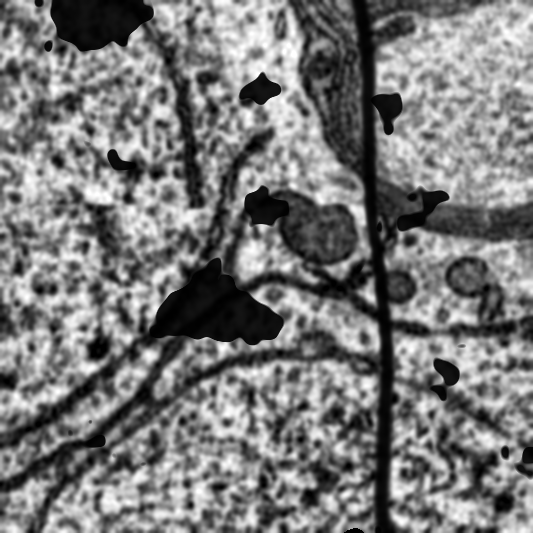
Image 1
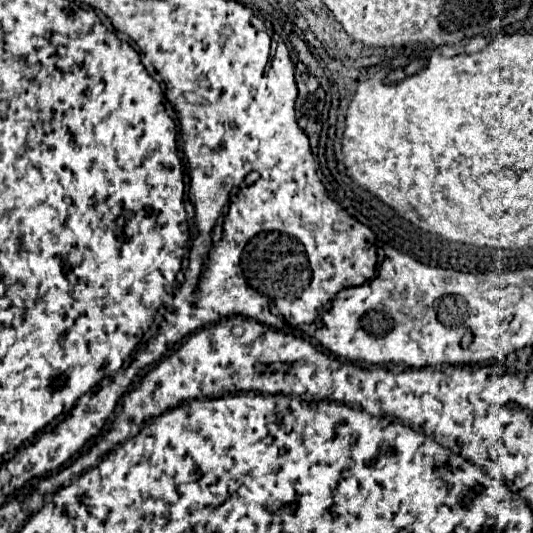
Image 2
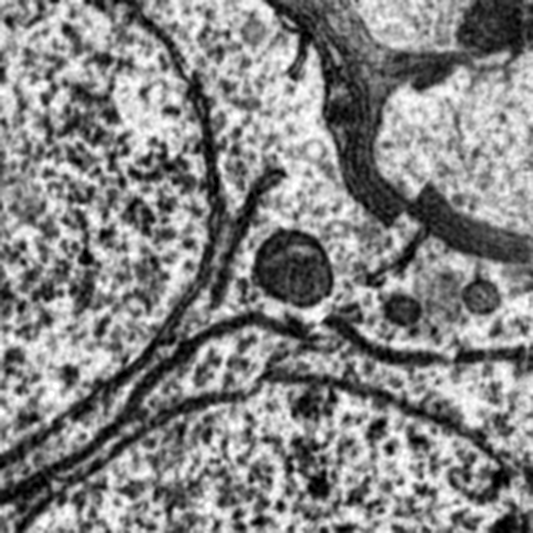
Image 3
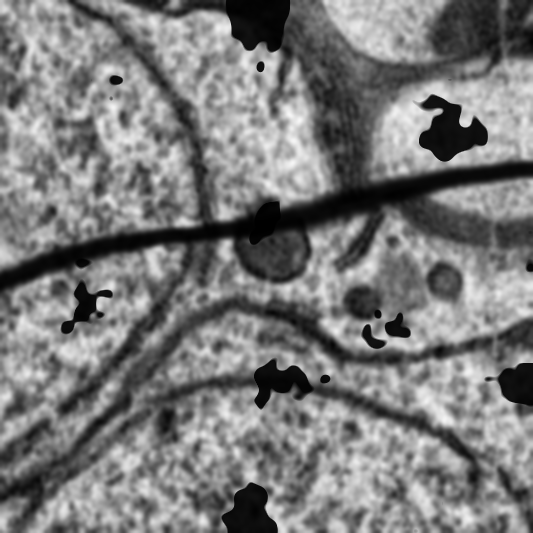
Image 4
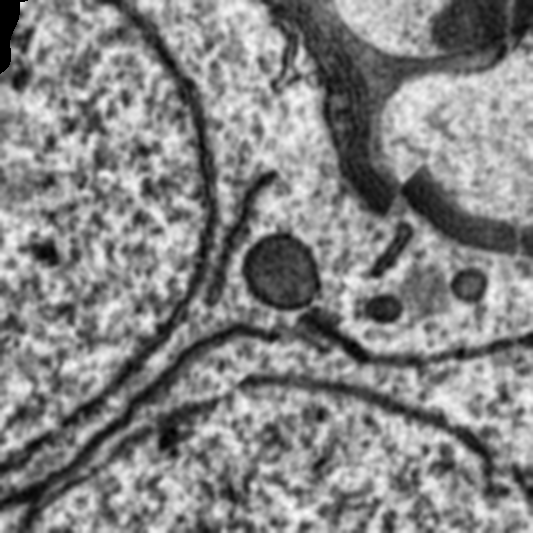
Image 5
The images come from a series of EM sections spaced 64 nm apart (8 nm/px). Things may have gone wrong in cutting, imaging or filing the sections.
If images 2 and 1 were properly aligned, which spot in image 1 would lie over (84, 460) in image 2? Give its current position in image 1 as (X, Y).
(125, 426)

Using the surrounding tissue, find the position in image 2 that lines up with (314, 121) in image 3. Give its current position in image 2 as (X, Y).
(291, 119)

